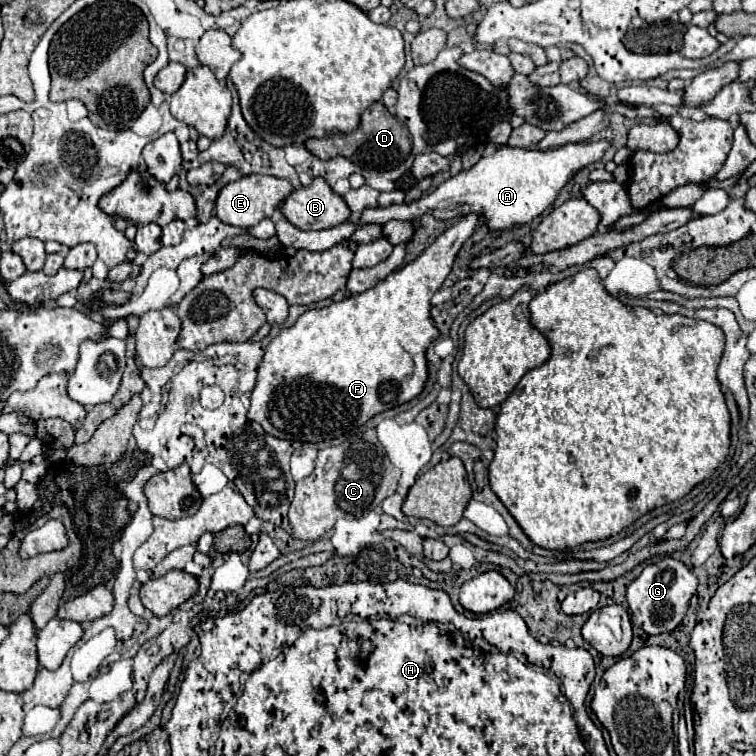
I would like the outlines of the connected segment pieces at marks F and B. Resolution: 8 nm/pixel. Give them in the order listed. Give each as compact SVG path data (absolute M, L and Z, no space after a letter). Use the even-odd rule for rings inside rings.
M470 212L466 216L462 216L452 228L448 228L442 236L436 238L436 242L432 246L428 246L414 262L410 262L408 266L402 266L400 270L396 270L396 274L392 274L392 278L386 278L384 282L378 282L374 288L362 292L362 294L356 294L356 296L348 296L340 302L332 302L330 306L326 308L320 308L320 310L310 310L310 312L304 312L294 326L290 328L284 328L276 338L272 338L272 342L268 344L266 352L264 352L264 358L258 366L258 378L256 378L256 386L252 390L252 406L248 410L248 420L254 420L258 422L270 436L274 438L282 438L282 440L298 440L298 442L324 442L324 440L332 440L332 438L338 438L354 428L360 428L362 424L366 424L374 414L378 412L384 412L388 408L394 408L398 404L404 404L408 400L412 400L414 396L418 396L424 388L424 382L426 382L426 358L424 358L424 352L426 348L438 338L438 328L434 326L434 322L430 320L430 300L432 296L436 294L436 290L442 286L442 282L446 280L446 276L450 274L452 270L452 264L454 264L454 258L458 254L458 250L462 248L462 244L482 226L482 216L478 212Z
M314 178L310 186L294 190L280 206L284 218L302 230L324 230L348 220L348 206L332 192L324 178Z

